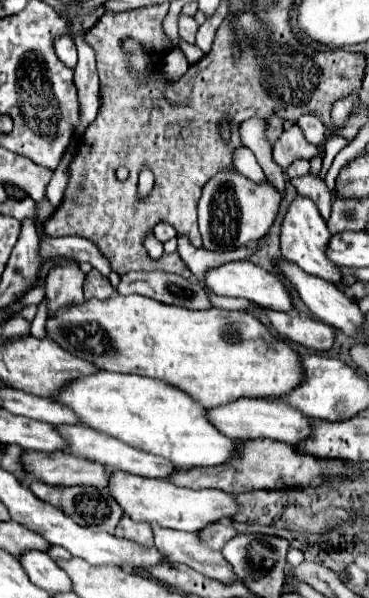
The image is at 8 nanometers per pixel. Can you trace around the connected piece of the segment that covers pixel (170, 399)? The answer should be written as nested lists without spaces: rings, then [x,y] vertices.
[[[99,371],[63,387],[55,401],[69,405],[83,425],[117,437],[145,453],[165,457],[179,467],[215,467],[237,455],[237,441],[215,429],[207,417],[207,409],[191,401],[181,389],[167,385],[167,381]]]

